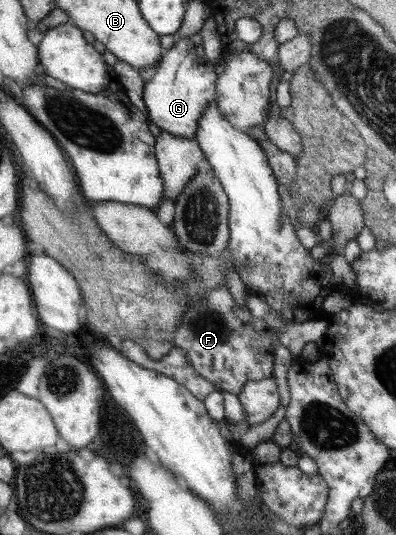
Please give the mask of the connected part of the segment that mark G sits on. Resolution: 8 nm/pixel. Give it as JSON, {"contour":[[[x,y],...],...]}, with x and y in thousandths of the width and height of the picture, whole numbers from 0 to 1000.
{"contour":[[[505,58],[472,69],[447,71],[437,86],[419,93],[417,107],[407,108],[407,120],[391,127],[391,140],[366,153],[359,181],[376,222],[396,239],[424,245],[442,256],[492,260],[492,249],[515,204],[545,189],[545,150],[551,148],[543,121],[528,120],[518,112],[513,69],[508,69]]]}

